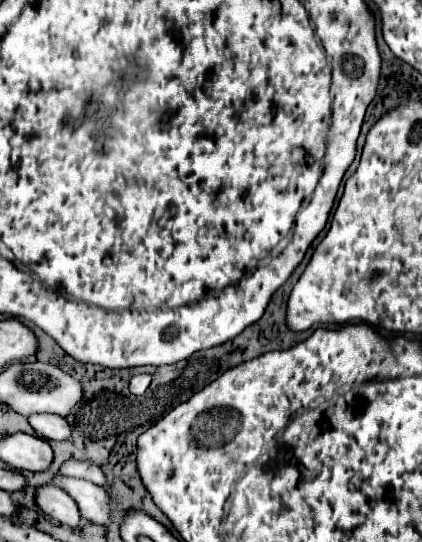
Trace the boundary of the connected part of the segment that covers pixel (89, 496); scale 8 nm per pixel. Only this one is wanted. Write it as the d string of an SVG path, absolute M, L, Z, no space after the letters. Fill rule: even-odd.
M67 476L55 478L53 484L63 488L77 502L81 516L87 522L103 524L103 526L107 526L111 522L111 514L115 512L111 506L113 496L105 488L101 488L93 482L87 482L87 480L67 478Z

